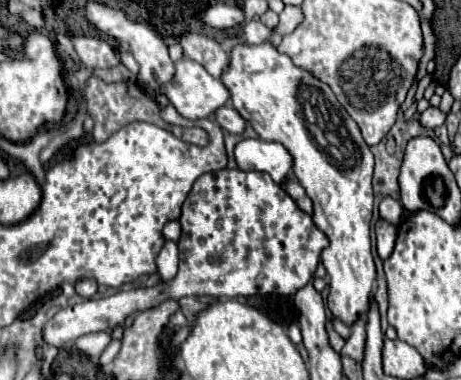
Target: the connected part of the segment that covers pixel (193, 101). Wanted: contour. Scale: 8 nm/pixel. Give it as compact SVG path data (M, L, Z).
M180 59L176 63L176 75L170 81L170 85L162 87L162 93L170 99L170 103L176 107L176 111L182 117L192 119L192 121L214 115L230 99L230 91L226 89L226 85L220 79L212 77L202 65L198 65L196 61L190 61L190 59Z

